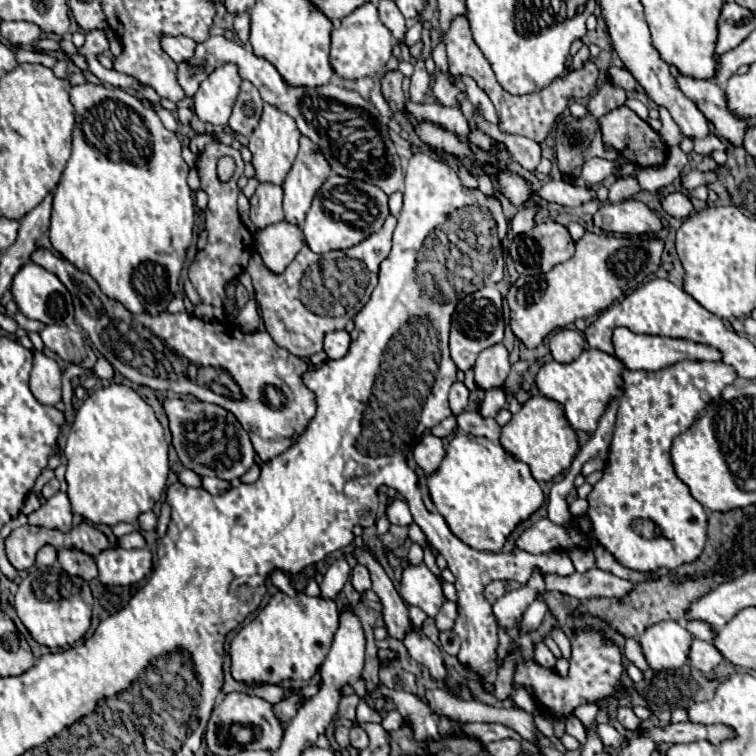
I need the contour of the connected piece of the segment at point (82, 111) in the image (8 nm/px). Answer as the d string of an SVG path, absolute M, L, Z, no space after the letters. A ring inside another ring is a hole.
M93 83L87 85L75 85L71 91L71 103L75 107L75 131L73 131L73 153L71 159L63 171L63 177L57 185L55 197L53 197L53 213L51 213L51 229L49 229L49 237L51 237L51 245L67 259L71 261L77 269L89 273L97 285L101 287L101 291L115 301L121 301L125 305L125 309L129 309L131 313L163 313L167 311L169 301L173 299L173 295L179 289L179 275L183 271L183 263L185 263L185 255L187 249L193 241L193 225L195 225L195 211L191 211L191 189L187 185L187 163L181 157L181 143L177 139L177 135L169 129L163 127L163 123L159 123L159 117L153 109L147 109L137 97L133 97L131 93L125 93L123 89L107 89L107 87L99 87ZM137 119L141 119L141 125L149 131L149 139L141 139L137 133Z

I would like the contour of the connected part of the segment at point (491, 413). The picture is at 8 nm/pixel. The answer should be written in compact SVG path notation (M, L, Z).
M501 385L497 389L487 389L481 405L481 415L483 417L495 417L501 407L507 405L507 389Z

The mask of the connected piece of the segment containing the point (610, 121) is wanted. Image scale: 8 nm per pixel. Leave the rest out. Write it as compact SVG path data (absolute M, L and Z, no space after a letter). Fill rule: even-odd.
M623 105L621 109L613 109L613 113L605 113L605 117L601 117L601 121L597 123L601 125L601 137L605 145L613 145L613 149L617 149L617 153L629 163L637 167L653 167L667 163L667 145L661 141L659 133L653 131L647 121L639 119L629 107Z

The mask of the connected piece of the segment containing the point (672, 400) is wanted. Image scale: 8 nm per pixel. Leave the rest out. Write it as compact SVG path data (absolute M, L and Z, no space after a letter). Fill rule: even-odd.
M681 361L661 371L623 371L625 393L619 399L617 409L617 423L615 433L607 457L607 465L603 477L595 483L593 491L589 493L589 519L593 525L593 539L603 545L621 565L633 571L655 571L659 567L675 569L683 563L691 563L701 555L705 537L707 537L707 511L705 507L689 493L689 487L677 477L669 449L673 439L687 431L701 409L717 399L721 391L737 379L737 371L725 363L705 363L705 361ZM637 517L653 519L659 527L663 537L657 539L643 539L631 529L631 521Z

